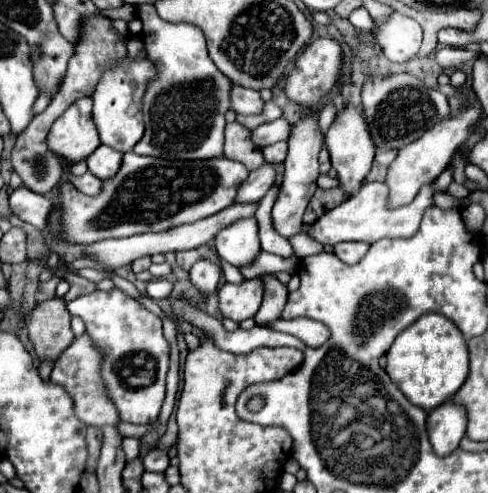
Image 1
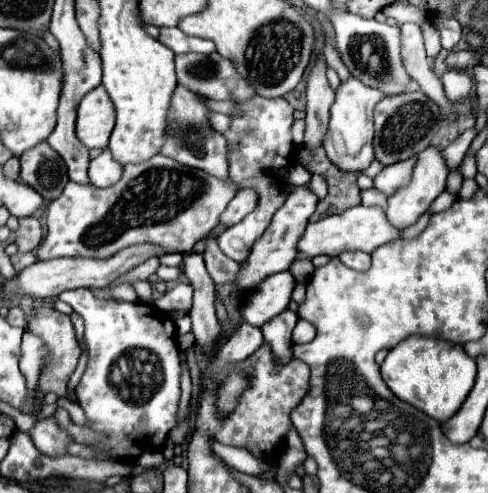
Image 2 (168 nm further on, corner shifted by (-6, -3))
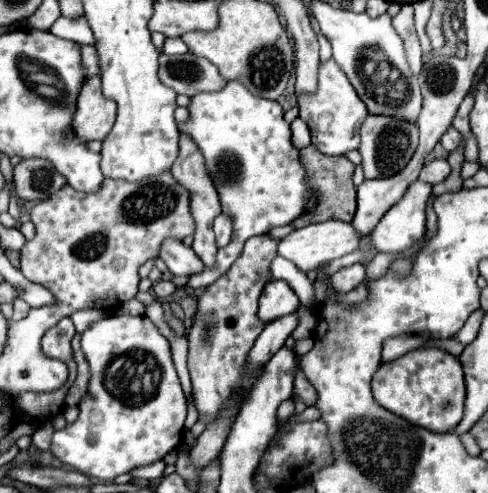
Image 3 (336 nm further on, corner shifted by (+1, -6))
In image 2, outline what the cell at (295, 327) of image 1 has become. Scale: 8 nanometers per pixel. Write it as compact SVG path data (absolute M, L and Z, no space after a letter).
M299 319L295 329L293 329L293 343L309 343L309 341L315 339L315 335L317 335L315 325L311 325L309 321Z

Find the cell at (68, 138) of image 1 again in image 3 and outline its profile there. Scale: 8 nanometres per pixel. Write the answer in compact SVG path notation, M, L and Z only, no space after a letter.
M100 74L90 76L78 96L74 130L84 140L104 140L116 118L116 102L104 98Z

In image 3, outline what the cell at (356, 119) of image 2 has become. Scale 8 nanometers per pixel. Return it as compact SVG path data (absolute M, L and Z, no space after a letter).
M334 60L320 62L318 66L318 90L314 94L298 96L300 118L308 124L312 132L312 144L328 156L340 156L348 150L356 150L360 146L360 126L368 116L364 102L354 92L346 74Z

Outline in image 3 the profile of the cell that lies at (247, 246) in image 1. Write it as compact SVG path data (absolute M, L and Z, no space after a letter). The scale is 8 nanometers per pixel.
M230 80L218 92L200 92L192 96L188 112L190 112L188 120L178 124L178 130L180 134L190 136L196 142L198 150L202 152L206 170L220 196L222 212L232 218L232 228L234 228L230 244L218 250L216 264L212 268L204 268L202 274L196 274L188 279L187 287L199 289L207 287L226 273L226 270L234 264L234 260L242 254L244 242L248 238L266 234L268 230L282 224L290 224L294 218L298 218L306 210L306 202L314 198L316 192L306 180L306 172L300 162L300 150L290 140L290 124L284 120L284 110L278 102L258 98L250 94L240 82Z

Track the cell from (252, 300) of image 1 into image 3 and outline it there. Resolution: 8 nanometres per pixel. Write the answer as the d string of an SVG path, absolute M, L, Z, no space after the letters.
M270 280L260 296L260 310L258 316L264 322L272 322L288 312L296 312L300 306L298 296L284 280Z

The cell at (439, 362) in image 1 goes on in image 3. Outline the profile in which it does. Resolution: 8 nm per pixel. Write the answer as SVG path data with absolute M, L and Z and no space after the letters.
M418 348L392 362L384 362L372 380L372 394L378 406L402 416L406 422L434 434L452 432L464 414L464 374L460 360L440 348Z

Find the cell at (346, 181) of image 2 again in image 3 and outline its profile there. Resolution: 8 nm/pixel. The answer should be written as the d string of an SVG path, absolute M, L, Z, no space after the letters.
M312 144L300 150L300 160L308 172L308 182L318 192L318 206L306 214L306 224L326 222L326 220L350 222L356 212L356 186L352 184L354 164L346 156L320 154Z

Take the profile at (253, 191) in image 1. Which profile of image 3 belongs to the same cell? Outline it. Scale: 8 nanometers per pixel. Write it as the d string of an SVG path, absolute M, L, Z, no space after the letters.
M220 214L214 220L214 234L216 234L218 248L224 248L230 242L230 236L232 236L232 220L228 220L228 216Z

